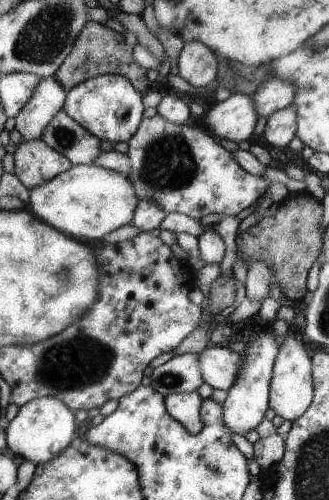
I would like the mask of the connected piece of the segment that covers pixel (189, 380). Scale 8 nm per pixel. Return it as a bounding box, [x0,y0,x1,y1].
[150,352,203,396]

